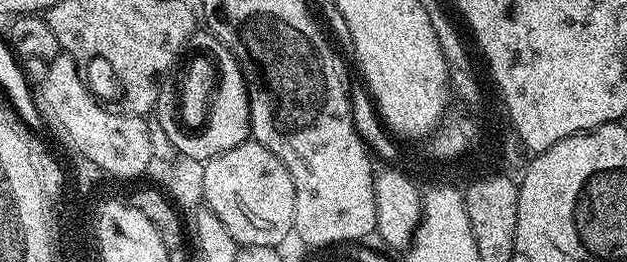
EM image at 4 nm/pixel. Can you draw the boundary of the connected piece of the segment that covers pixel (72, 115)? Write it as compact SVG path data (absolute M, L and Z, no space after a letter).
M60 53L56 59L48 63L45 81L37 89L38 98L46 114L56 115L59 118L60 125L69 133L67 134L69 139L80 144L83 151L88 153L90 163L101 163L108 170L124 175L140 171L146 176L150 163L153 163L147 119L126 113L118 115L117 112L102 107L87 92L87 87L83 84L78 69L75 68L75 59L74 54Z

